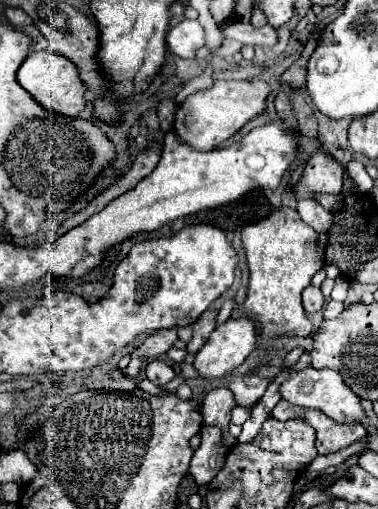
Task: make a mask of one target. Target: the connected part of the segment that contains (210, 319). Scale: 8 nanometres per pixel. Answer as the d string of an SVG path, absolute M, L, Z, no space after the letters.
M207 310L203 312L203 316L199 316L199 320L193 324L193 340L187 344L189 354L195 354L201 350L201 346L213 332L215 324L217 324L217 310Z

